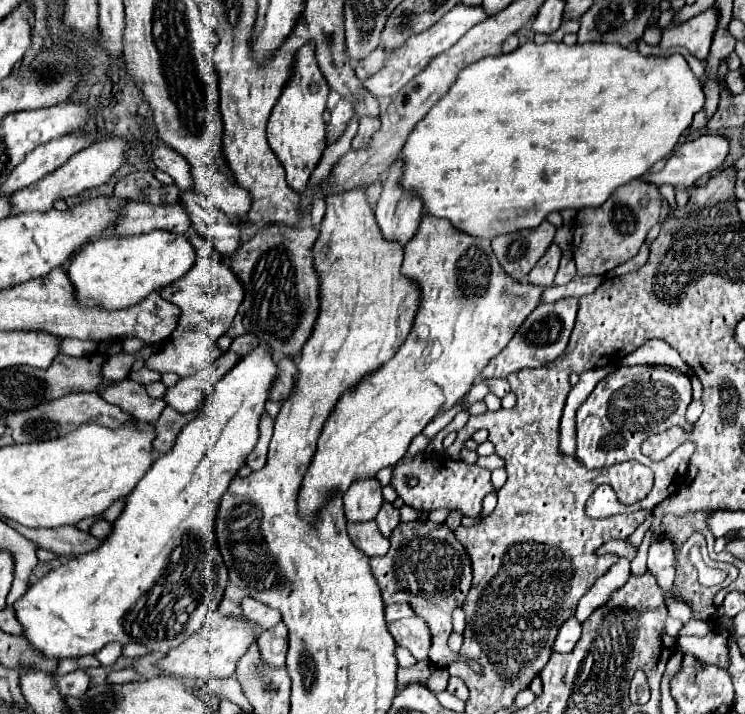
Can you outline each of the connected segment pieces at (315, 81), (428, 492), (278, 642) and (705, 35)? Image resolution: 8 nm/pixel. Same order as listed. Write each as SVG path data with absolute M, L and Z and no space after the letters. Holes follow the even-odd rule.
M307 42L297 50L293 66L293 76L283 86L281 96L271 112L267 124L267 138L271 150L275 152L275 156L287 172L287 184L291 184L291 188L297 192L303 192L307 188L311 172L319 164L321 154L325 150L327 126L323 122L323 112L327 104L329 86L315 60L315 42Z
M419 454L415 460L399 464L393 472L391 484L397 490L397 494L403 498L405 504L411 504L417 510L437 510L437 508L453 508L461 510L463 516L479 516L481 514L481 502L485 494L493 492L491 486L491 472L479 466L469 466L465 462L451 460L447 456L427 456ZM417 476L419 484L415 488L407 486L407 478Z
M277 624L275 628L263 630L257 644L259 644L259 660L265 666L271 666L271 668L285 666L285 654L287 654L287 626L285 624Z
M711 6L699 16L679 26L665 28L663 38L661 38L661 48L667 50L669 46L685 46L699 60L707 60L717 24L719 24L719 10Z

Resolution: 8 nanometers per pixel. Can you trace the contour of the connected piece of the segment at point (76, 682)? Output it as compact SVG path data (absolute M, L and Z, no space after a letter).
M75 670L71 674L61 676L57 688L59 688L63 698L69 698L69 696L77 698L77 696L85 694L85 690L89 688L89 676L83 670Z

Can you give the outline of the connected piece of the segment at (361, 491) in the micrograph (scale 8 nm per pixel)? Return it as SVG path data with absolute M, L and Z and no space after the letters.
M357 478L343 496L345 518L349 522L373 520L381 504L383 504L383 494L377 478Z

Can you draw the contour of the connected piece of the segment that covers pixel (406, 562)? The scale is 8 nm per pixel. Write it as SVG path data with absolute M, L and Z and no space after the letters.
M431 520L401 522L391 534L391 548L385 556L371 558L373 576L381 588L383 602L407 602L431 628L432 644L429 660L439 668L457 660L457 654L447 648L447 638L453 632L451 614L465 604L467 592L473 580L471 558L465 546L455 538L455 532L447 524Z

